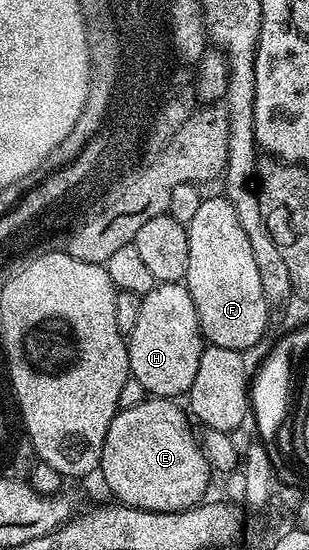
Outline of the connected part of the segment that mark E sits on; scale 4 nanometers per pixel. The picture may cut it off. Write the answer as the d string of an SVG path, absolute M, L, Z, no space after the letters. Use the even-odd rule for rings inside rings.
M147 403L136 408L119 410L109 424L114 430L114 450L126 452L128 458L128 488L154 488L154 502L182 502L178 506L150 506L148 511L184 511L199 505L209 491L208 484L212 469L203 456L199 445L188 440L187 436L170 420L154 412Z

